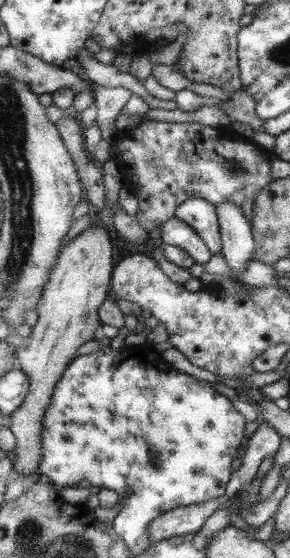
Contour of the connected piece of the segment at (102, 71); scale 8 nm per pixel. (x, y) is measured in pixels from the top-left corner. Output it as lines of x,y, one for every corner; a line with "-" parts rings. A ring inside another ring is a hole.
80,49
78,55
74,57
82,69
88,73
88,81
104,87
104,89
112,89
112,87
124,87
128,89
132,95
140,97
150,109
178,109
176,107
176,101
160,101
160,99
154,99
148,95
146,91
146,83
144,81
138,81
134,79
130,73
126,71
120,71
118,67
114,65
104,65
104,63
98,63
94,59
92,53
88,53
86,49

